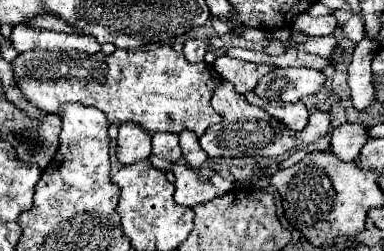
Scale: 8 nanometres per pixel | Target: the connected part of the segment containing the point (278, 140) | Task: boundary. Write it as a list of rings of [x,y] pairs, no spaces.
[[[223,80],[221,86],[217,86],[215,96],[211,98],[211,106],[213,110],[223,118],[221,124],[211,126],[201,138],[201,148],[213,158],[213,156],[279,156],[285,154],[287,150],[291,150],[291,146],[299,144],[299,142],[315,142],[317,138],[325,136],[331,128],[331,116],[325,110],[315,110],[309,116],[309,124],[305,126],[303,132],[291,132],[287,130],[277,118],[269,116],[263,108],[251,106],[243,94],[235,92],[235,88],[231,86],[231,82]]]

